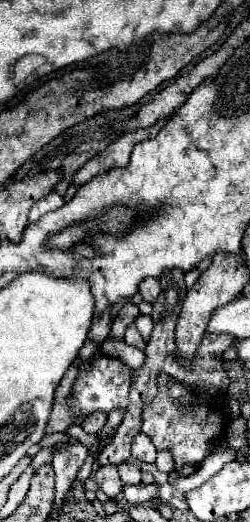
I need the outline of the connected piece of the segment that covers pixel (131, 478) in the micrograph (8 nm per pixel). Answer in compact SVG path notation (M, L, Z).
M122 463L118 467L118 473L120 473L122 483L126 483L126 485L138 485L140 483L140 469L132 463Z

